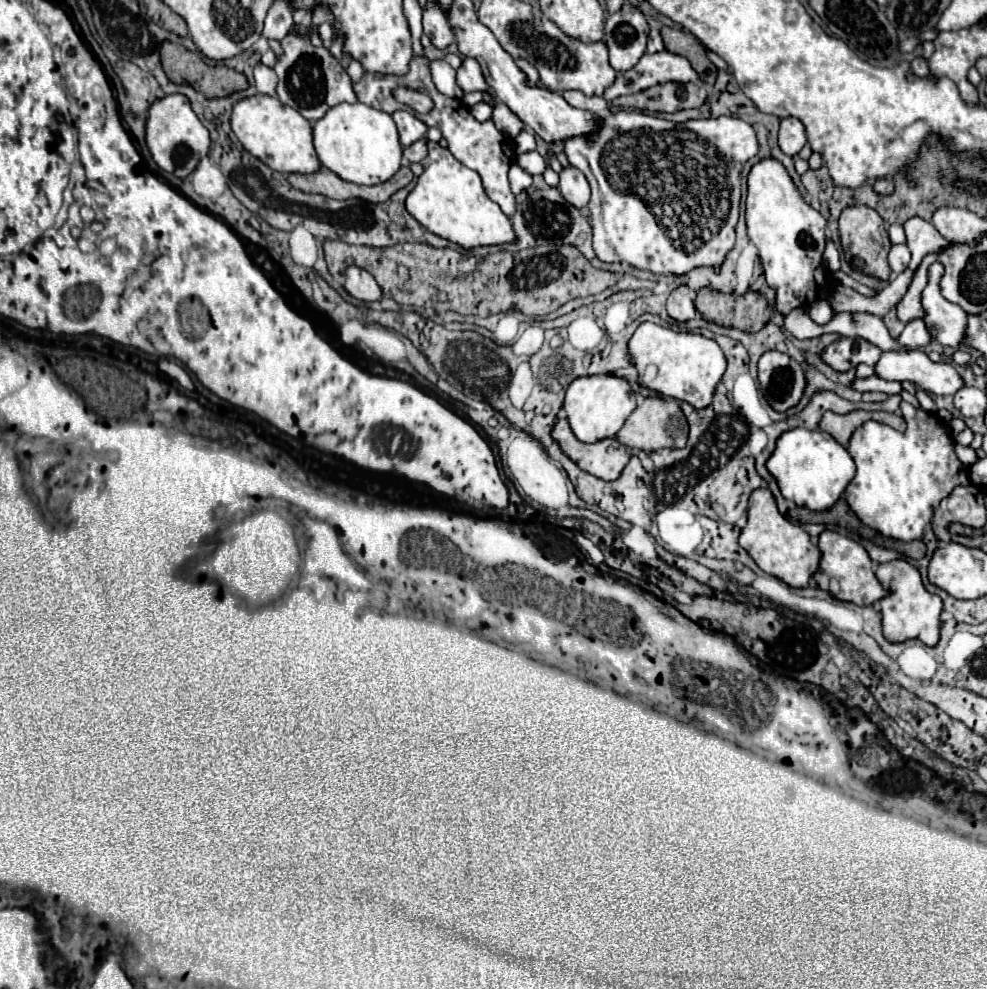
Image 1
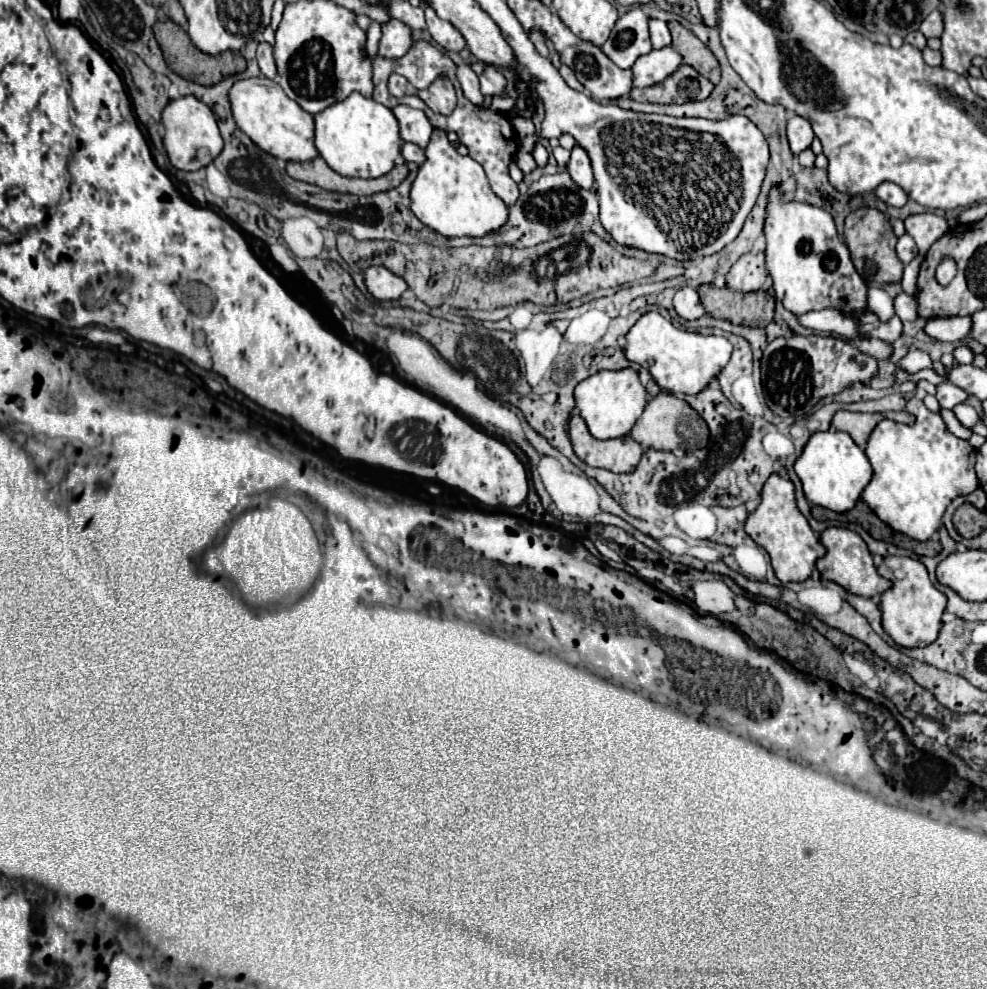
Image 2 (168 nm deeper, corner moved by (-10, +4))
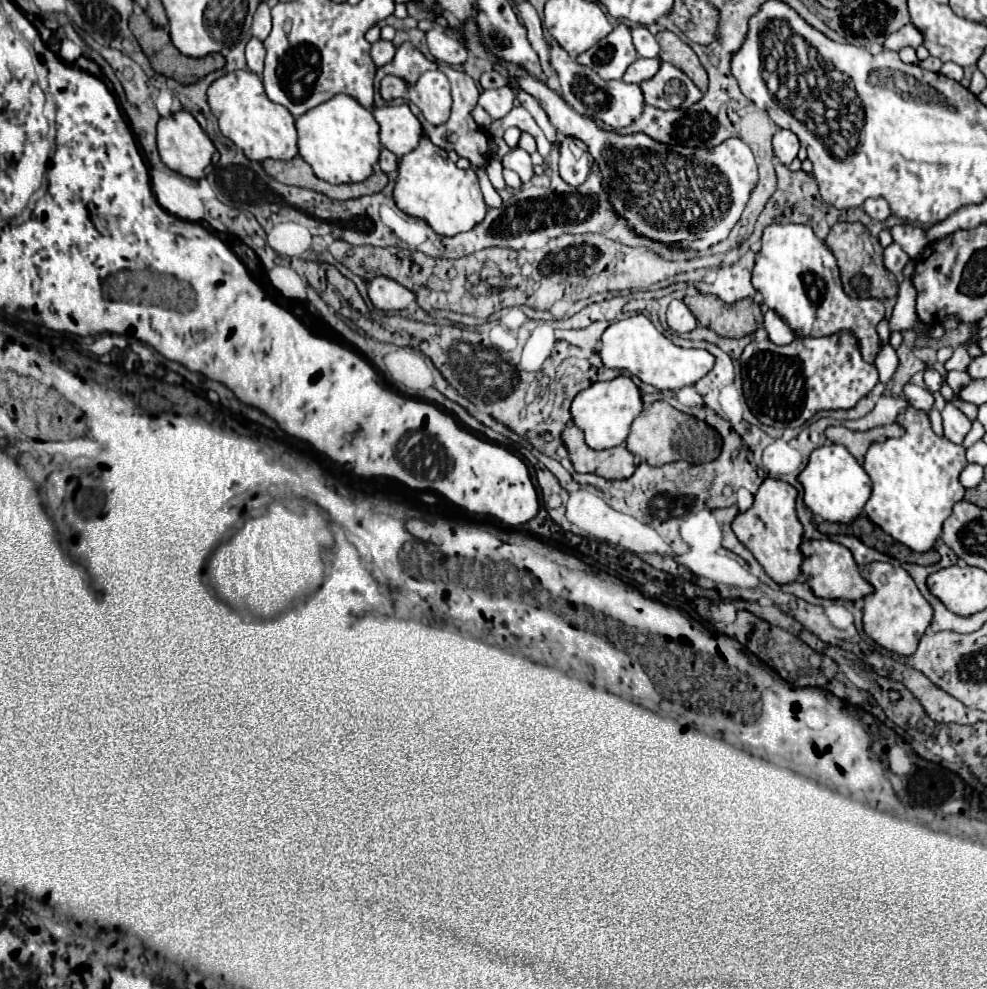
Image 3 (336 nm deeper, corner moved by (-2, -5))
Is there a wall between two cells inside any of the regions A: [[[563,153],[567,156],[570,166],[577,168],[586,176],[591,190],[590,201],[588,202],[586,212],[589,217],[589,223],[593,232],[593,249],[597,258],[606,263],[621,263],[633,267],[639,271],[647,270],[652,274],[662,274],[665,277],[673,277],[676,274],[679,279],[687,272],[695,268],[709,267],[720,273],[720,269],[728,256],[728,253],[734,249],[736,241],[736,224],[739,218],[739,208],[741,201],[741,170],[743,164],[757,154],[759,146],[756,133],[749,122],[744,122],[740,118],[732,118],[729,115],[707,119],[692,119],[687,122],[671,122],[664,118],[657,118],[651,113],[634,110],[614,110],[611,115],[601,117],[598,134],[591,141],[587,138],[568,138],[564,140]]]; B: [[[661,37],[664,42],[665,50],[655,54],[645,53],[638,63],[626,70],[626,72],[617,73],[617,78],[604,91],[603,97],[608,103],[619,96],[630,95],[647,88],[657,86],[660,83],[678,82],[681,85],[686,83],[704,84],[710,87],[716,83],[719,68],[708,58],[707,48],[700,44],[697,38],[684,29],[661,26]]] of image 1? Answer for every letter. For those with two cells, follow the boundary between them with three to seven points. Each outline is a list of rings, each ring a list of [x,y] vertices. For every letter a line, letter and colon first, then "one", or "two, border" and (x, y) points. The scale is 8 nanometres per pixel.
A: one
B: two, border (665, 50), (667, 49), (684, 57), (697, 73), (700, 83)

